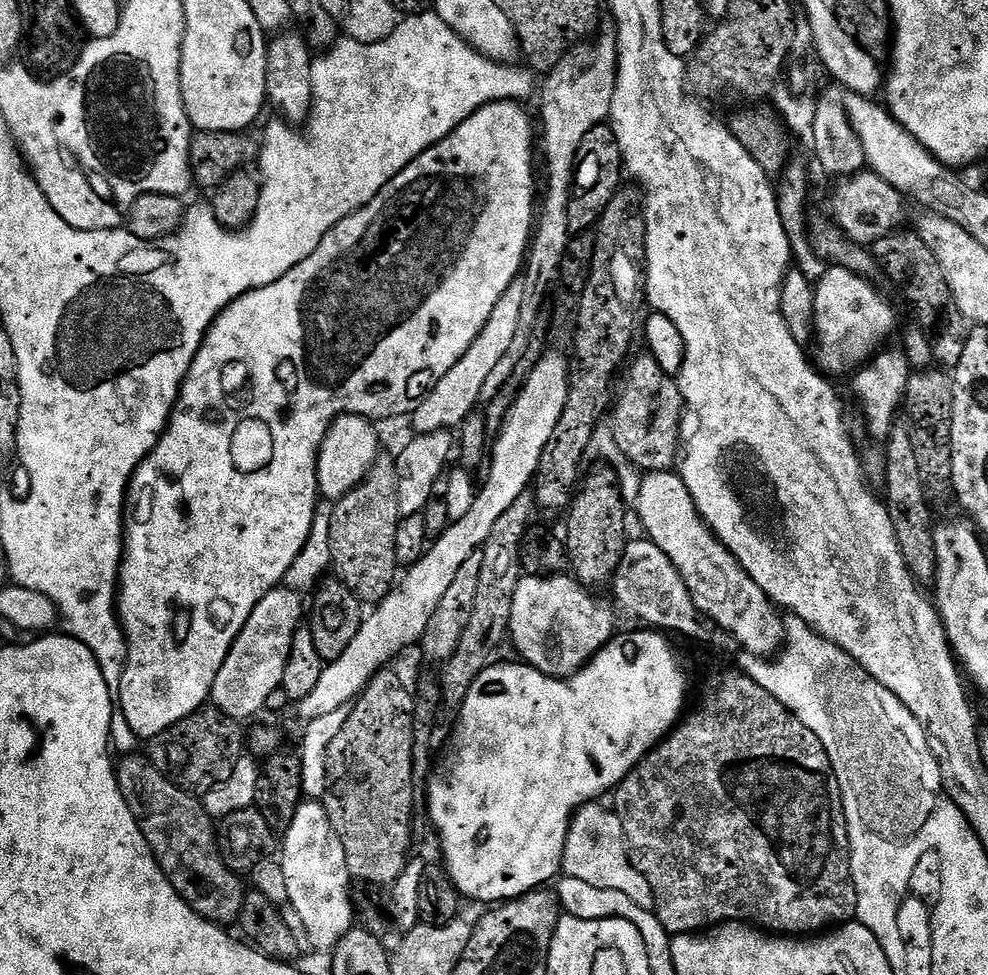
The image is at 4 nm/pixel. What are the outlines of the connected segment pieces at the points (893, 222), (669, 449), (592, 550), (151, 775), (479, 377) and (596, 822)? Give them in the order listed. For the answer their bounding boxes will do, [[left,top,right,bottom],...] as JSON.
[[828,170,905,246],[610,354,684,473],[567,466,629,590],[115,754,245,926],[410,282,523,434],[563,802,656,910]]

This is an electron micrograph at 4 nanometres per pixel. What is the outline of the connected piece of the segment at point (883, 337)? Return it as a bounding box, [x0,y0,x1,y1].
[812,267,896,378]

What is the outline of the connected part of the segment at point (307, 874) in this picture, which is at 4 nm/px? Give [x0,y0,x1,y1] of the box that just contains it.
[278,802,354,949]

